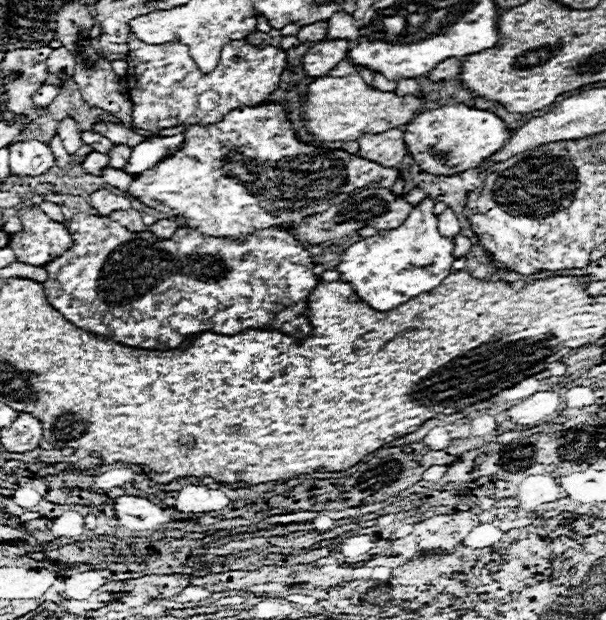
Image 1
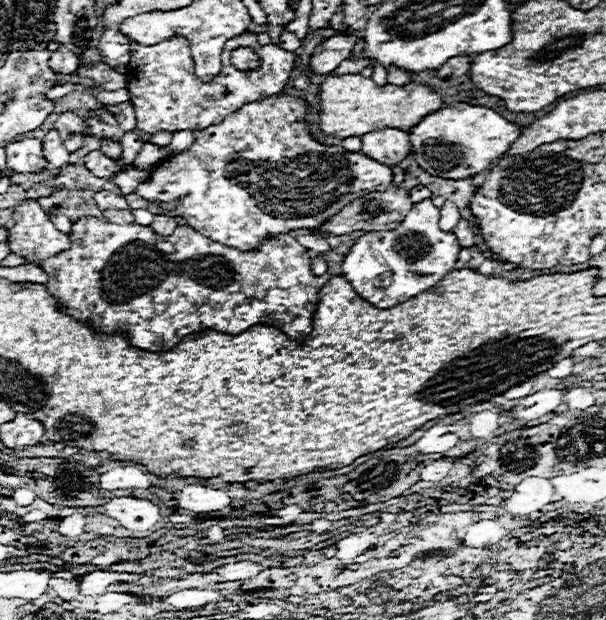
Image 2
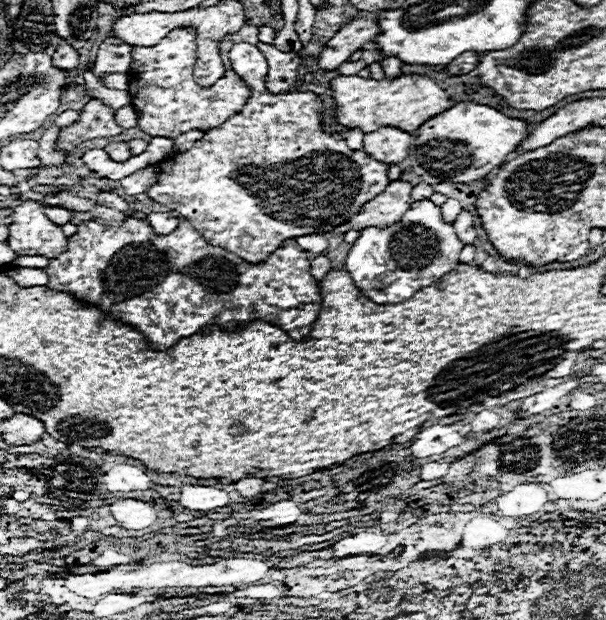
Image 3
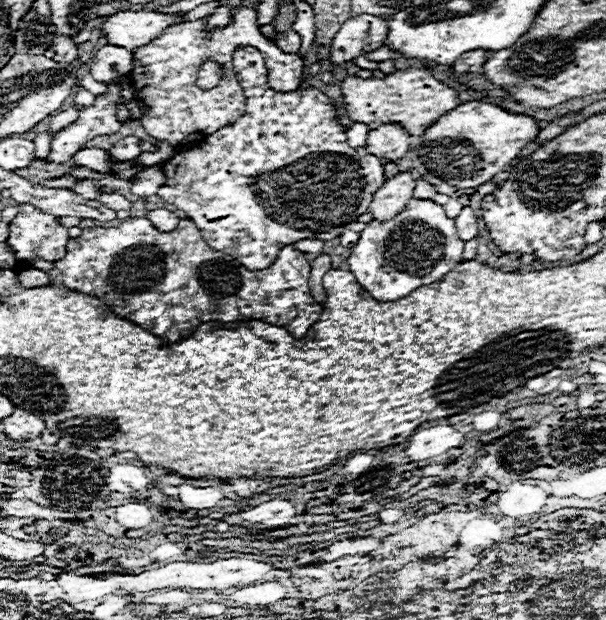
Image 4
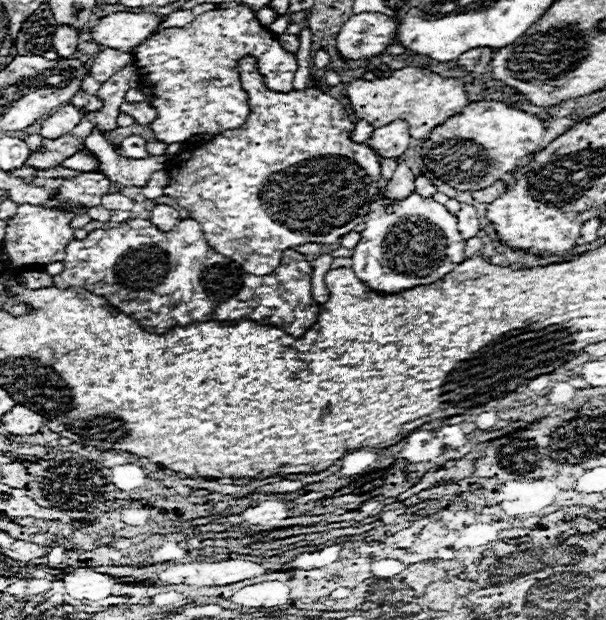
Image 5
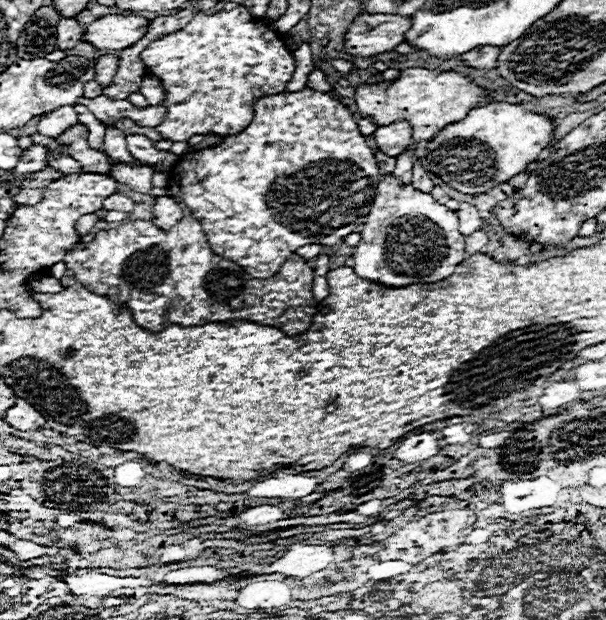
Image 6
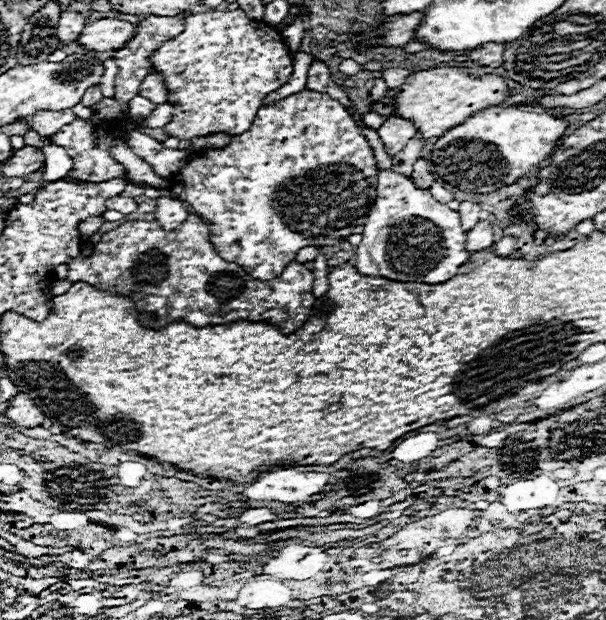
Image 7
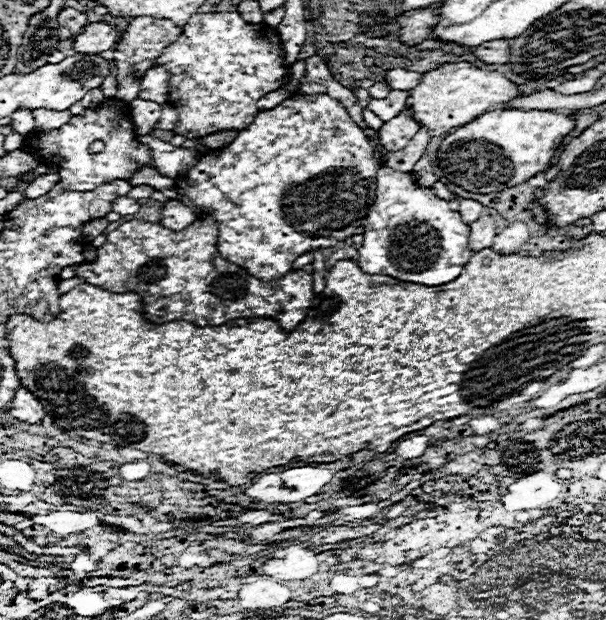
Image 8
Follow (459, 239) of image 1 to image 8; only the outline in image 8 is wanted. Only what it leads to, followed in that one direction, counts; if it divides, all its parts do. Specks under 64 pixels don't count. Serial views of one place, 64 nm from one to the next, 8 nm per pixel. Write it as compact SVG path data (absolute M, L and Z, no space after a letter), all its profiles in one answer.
M460 200L460 210L458 212L462 216L462 222L472 224L486 214L486 208L476 200Z

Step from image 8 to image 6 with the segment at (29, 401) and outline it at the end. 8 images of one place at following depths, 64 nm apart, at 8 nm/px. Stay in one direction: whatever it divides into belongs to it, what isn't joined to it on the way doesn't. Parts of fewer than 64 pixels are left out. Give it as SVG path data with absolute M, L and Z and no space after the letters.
M22 398L16 400L16 404L6 410L6 414L2 416L4 422L8 422L12 428L20 430L20 432L30 432L30 430L38 430L46 424L44 416L28 402L24 402Z

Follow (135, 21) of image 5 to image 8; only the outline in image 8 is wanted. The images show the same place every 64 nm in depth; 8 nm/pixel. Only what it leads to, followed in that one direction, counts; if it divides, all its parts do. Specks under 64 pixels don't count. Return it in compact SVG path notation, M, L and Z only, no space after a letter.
M106 22L86 24L84 30L74 38L74 50L82 54L98 54L112 50L122 38L122 32Z

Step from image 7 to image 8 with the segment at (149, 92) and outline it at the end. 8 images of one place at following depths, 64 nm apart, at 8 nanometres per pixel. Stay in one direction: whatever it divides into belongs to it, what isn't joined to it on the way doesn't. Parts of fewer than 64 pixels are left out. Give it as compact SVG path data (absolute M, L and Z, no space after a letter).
M152 66L146 76L140 82L140 94L138 98L142 100L152 100L158 104L166 104L168 102L168 90L166 90L166 70L162 70L160 66Z

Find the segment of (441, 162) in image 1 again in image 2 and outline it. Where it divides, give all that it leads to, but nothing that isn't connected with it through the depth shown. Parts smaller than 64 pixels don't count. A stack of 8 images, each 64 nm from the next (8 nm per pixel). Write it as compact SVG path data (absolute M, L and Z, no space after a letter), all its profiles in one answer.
M444 106L438 112L426 114L410 128L408 136L418 166L428 174L440 178L468 178L486 172L494 160L500 160L508 146L520 136L520 126L484 106Z

